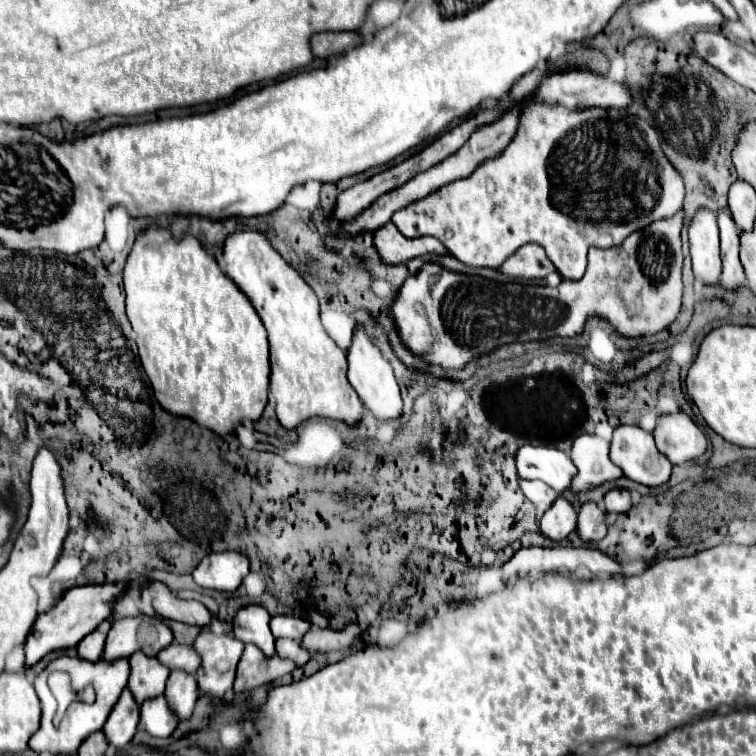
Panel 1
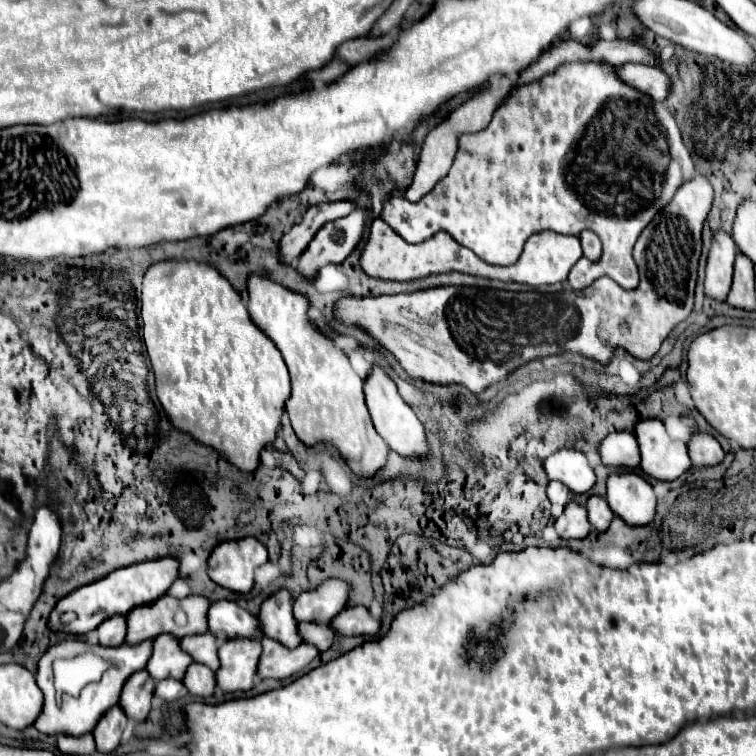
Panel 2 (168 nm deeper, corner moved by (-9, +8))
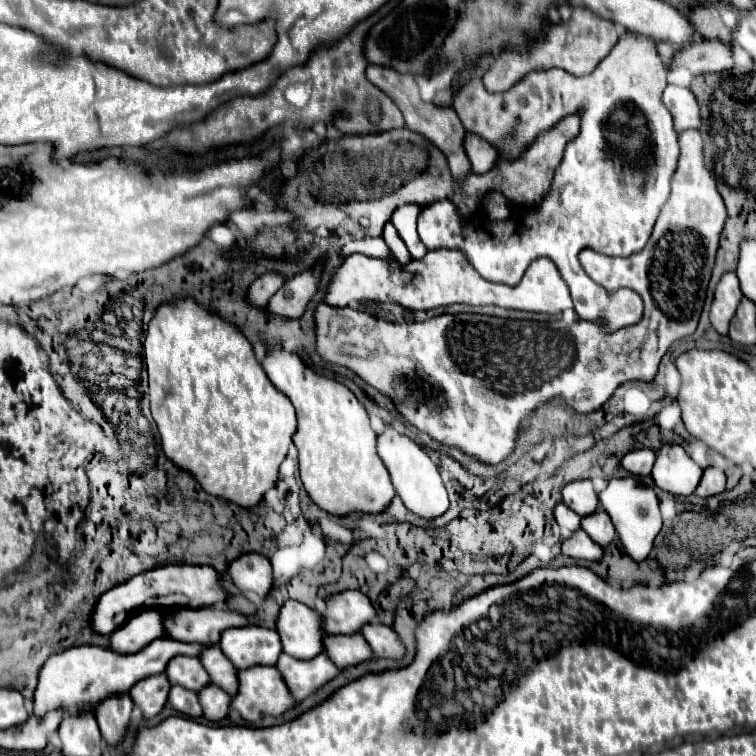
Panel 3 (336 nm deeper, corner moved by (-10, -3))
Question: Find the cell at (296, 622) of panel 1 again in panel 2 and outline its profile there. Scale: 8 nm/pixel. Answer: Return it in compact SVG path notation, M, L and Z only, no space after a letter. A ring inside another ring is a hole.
M327 580L315 592L303 592L295 604L295 620L327 624L335 618L347 604L349 584L343 580Z

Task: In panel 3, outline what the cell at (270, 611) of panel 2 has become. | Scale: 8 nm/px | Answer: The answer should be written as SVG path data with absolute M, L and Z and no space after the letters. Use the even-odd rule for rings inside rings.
M286 601L278 617L278 635L284 653L296 659L312 659L324 651L322 615L304 603Z

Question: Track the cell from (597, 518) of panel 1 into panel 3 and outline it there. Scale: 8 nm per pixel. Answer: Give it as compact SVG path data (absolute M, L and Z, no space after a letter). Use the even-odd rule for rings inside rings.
M596 511L596 513L588 515L588 517L584 517L582 519L582 529L600 547L606 547L606 545L610 545L616 539L614 525L612 525L610 517L606 515L606 511Z

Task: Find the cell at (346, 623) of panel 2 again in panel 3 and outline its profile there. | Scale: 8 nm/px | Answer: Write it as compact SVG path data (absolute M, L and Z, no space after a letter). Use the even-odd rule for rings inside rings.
M370 623L370 625L366 625L362 629L362 635L368 641L368 645L372 647L376 657L400 661L406 655L406 647L400 641L400 637L390 627L386 627L386 625Z

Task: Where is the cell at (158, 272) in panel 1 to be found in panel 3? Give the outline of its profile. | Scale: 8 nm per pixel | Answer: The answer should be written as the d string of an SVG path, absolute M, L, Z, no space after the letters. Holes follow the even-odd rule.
M192 299L176 301L162 305L150 321L144 341L144 361L150 381L150 411L166 459L188 471L210 495L244 509L256 507L264 499L264 493L278 481L278 467L296 433L296 413L292 403L266 377L248 339L234 325L198 307Z

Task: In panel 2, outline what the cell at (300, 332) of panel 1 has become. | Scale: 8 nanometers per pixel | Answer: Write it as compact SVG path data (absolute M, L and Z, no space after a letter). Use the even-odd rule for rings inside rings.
M249 276L249 280L247 280L247 308L249 308L253 322L281 350L283 360L289 368L291 396L285 404L285 410L289 414L291 426L293 426L295 434L299 436L299 440L303 440L307 446L315 446L321 442L335 446L341 452L341 456L347 460L351 470L361 476L371 476L379 468L383 468L385 460L387 460L387 444L375 432L375 426L371 422L369 410L365 406L365 396L363 396L363 380L353 370L345 352L341 348L337 348L335 342L313 324L313 320L307 314L309 300L305 296L289 292L289 288L283 288L283 284L271 280L269 276Z

